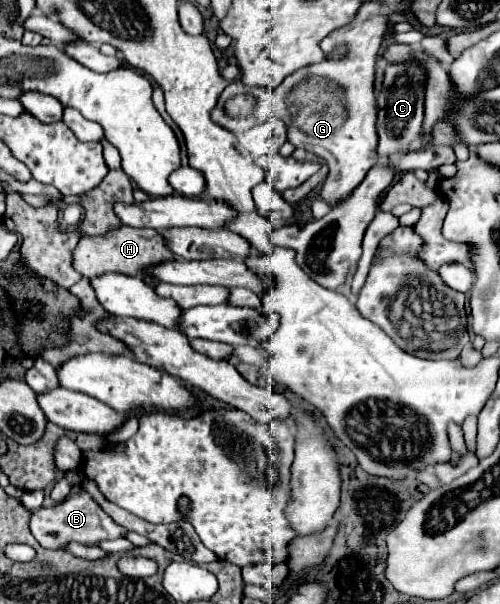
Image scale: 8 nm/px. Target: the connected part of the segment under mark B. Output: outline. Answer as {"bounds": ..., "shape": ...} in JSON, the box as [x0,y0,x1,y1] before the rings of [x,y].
{"bounds":[29,491,127,549],"shape":[[[77,491],[53,507],[41,507],[39,511],[35,511],[31,515],[29,529],[33,537],[47,549],[63,549],[69,541],[79,541],[83,545],[95,545],[103,539],[123,537],[127,533],[127,529],[117,525],[85,491]]]}

